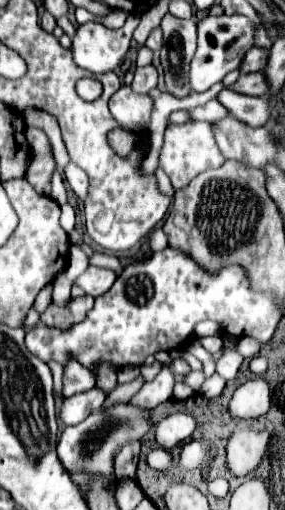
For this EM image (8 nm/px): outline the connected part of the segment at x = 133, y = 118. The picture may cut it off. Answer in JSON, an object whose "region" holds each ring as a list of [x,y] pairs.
{"region":[[[121,86],[113,98],[109,100],[109,110],[125,128],[143,128],[149,130],[149,116],[153,110],[153,102],[149,96],[133,94],[129,86]]]}

